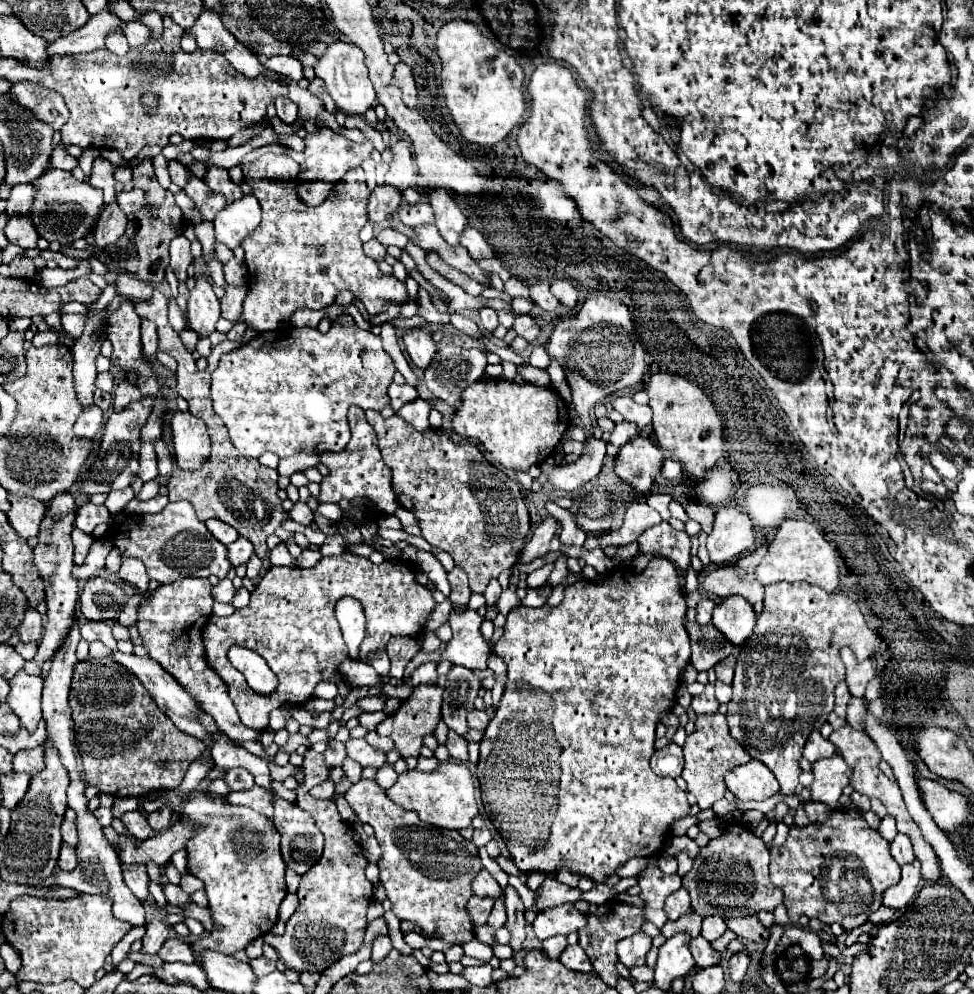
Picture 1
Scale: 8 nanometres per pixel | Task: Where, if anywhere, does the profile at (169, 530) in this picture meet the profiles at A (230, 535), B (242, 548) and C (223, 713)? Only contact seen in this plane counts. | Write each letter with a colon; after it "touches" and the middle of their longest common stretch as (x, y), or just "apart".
A: touches (214, 536)
B: touches (227, 556)
C: touches (184, 577)

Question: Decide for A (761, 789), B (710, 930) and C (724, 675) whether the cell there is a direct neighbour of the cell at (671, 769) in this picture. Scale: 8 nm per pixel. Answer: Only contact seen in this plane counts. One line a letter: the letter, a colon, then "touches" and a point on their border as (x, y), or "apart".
A: apart
B: apart
C: apart

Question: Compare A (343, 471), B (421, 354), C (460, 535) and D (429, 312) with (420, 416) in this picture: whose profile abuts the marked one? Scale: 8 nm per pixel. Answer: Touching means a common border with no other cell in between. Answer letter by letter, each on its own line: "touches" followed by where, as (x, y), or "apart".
A: apart
B: apart
C: touches (411, 424)
D: apart

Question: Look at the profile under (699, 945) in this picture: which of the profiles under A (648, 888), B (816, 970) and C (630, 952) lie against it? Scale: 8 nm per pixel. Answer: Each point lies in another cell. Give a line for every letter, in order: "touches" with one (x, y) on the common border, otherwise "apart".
A: apart
B: apart
C: apart

